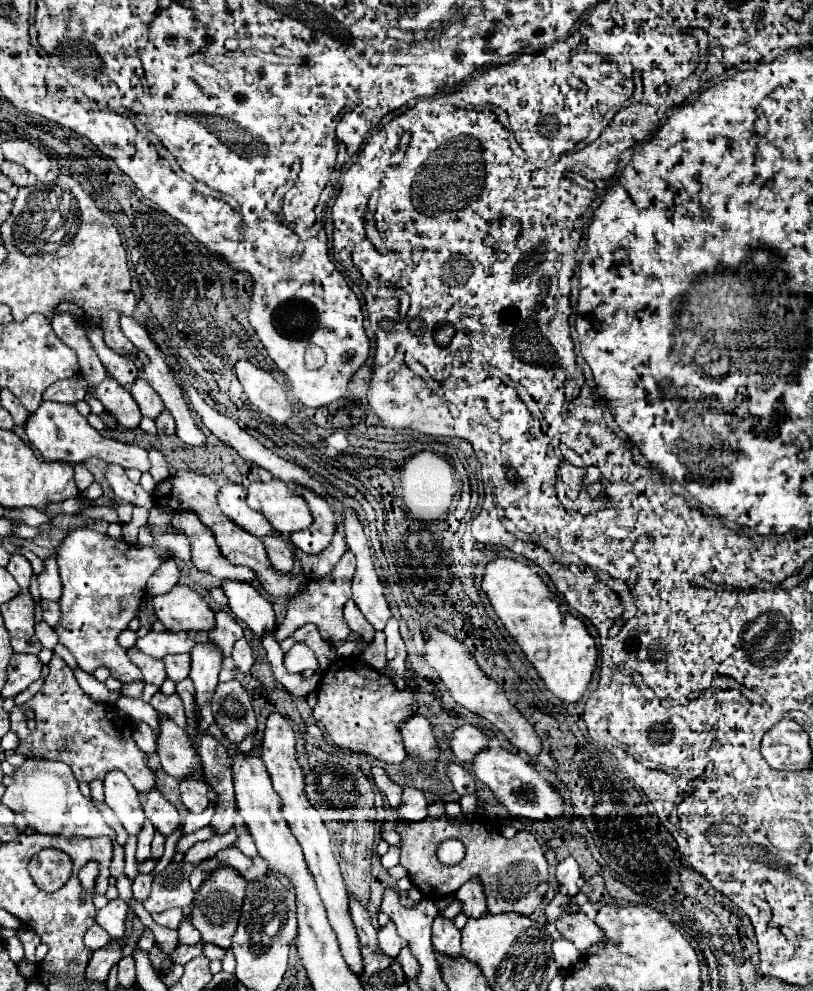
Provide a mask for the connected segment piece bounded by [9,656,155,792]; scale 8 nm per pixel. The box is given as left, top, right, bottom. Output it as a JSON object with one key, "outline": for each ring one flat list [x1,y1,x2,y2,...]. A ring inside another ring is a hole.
{"outline":[[57,656,51,658,49,676,45,678,41,690,23,706,15,706,9,712,11,730,19,736,21,744,17,752,25,756,45,756,49,760,61,760,71,766,79,782,91,782,117,768,127,774,131,784,139,792,147,792,155,786,153,772,145,764,145,752,141,752,133,740,133,724,119,716,113,706,95,702,77,684,73,670],[27,704,35,714,35,730,27,728]]}

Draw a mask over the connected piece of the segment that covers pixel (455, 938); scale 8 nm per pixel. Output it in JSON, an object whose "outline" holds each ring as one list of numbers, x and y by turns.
{"outline":[[441,914,433,920,433,946,435,950,447,954,447,956,459,956,461,954,461,932,453,924,451,918,445,918]]}

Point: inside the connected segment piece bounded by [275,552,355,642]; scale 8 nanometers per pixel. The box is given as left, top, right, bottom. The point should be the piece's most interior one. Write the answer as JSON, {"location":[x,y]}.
{"location":[322,604]}

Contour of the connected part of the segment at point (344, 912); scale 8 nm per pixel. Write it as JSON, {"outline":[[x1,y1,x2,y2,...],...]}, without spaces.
{"outline":[[269,714,267,722,265,722,265,734,263,734,263,742,261,742,261,758,265,762,265,768,271,774,275,792,281,796,283,818,287,820,293,836,299,840,303,854,305,854,305,860,307,860,307,866,315,876,317,890,319,890,321,900,327,908,327,918,329,918,329,922,339,938,343,958,355,974,361,974,361,950,359,950,355,926,353,926,351,916,349,916,349,898,347,898,345,882,343,882,343,876,339,872,339,864,331,852,329,832,319,816,319,812,309,804,309,800,303,792,303,776,305,774,295,758,295,734,293,734,293,728,289,726,289,722,281,714]]}

